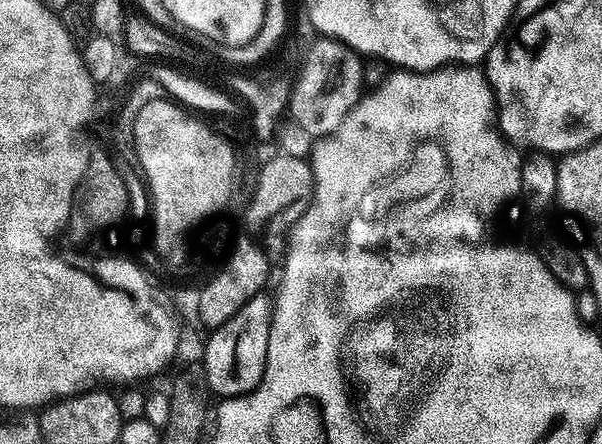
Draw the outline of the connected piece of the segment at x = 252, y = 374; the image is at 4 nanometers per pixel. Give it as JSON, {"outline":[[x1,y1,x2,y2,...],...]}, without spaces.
{"outline":[[260,293,245,301,225,325,214,328,206,336,207,344,201,364,207,389,212,396,232,399,235,395,244,395,253,390,263,379,265,357,269,353,269,325,273,299,270,294]]}

